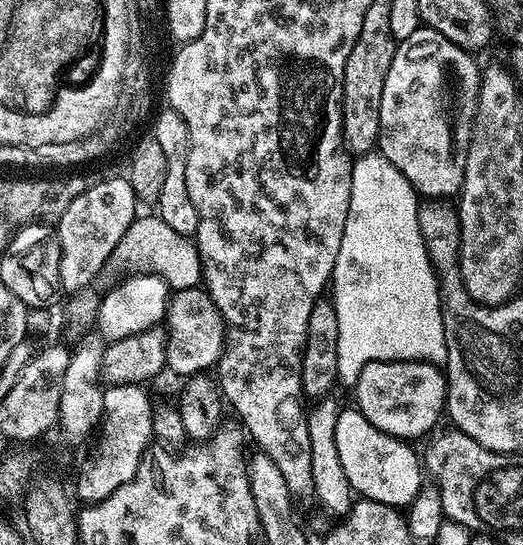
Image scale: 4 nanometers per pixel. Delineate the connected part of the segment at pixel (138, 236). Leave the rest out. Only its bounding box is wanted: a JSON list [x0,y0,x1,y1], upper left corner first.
[115,215,202,290]

